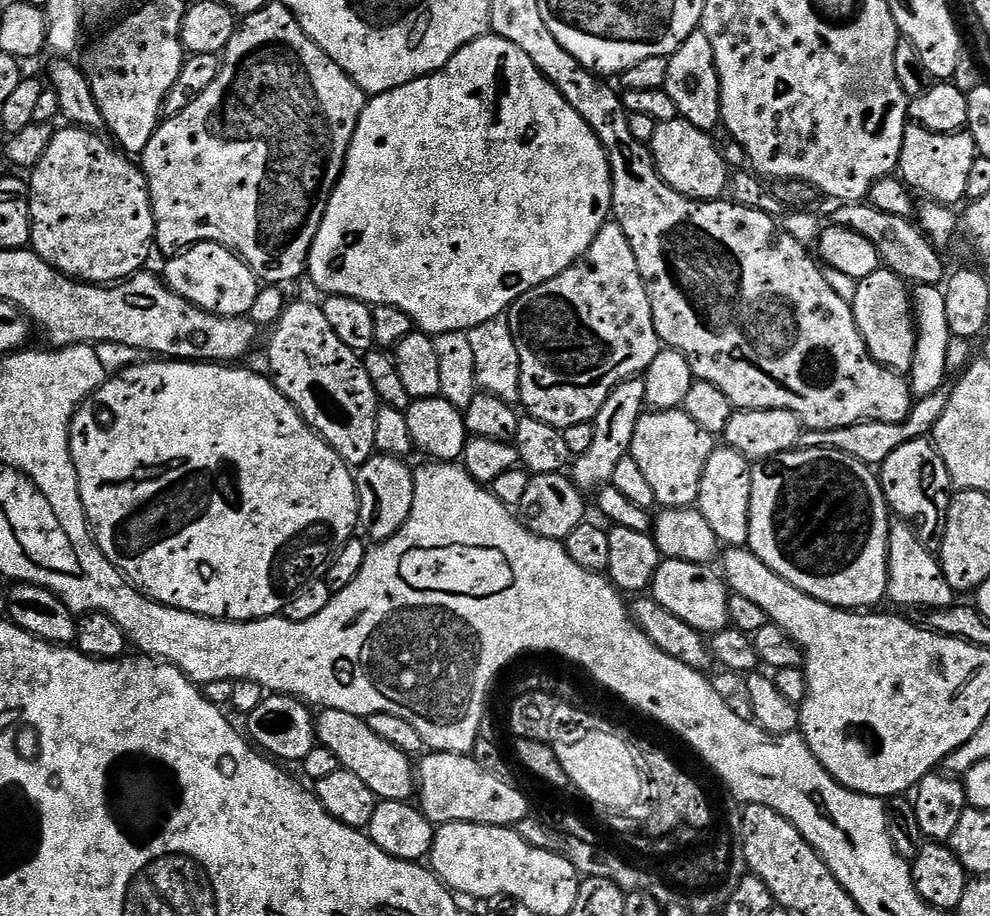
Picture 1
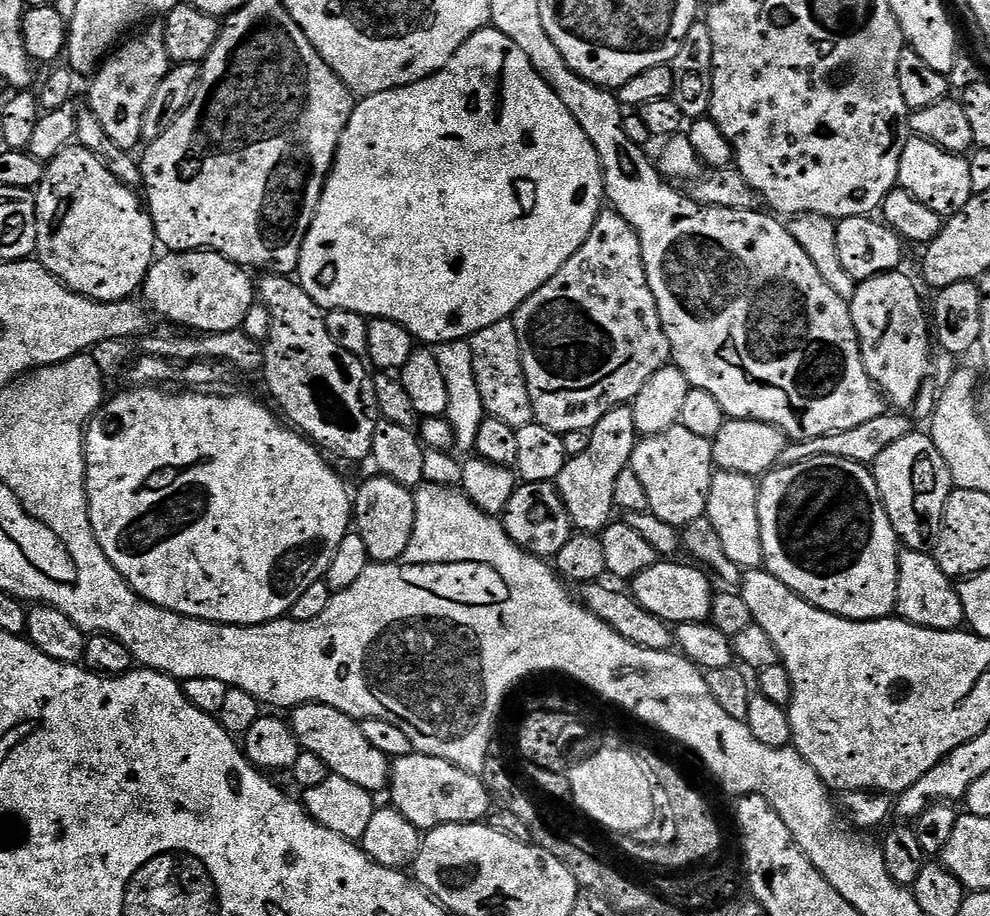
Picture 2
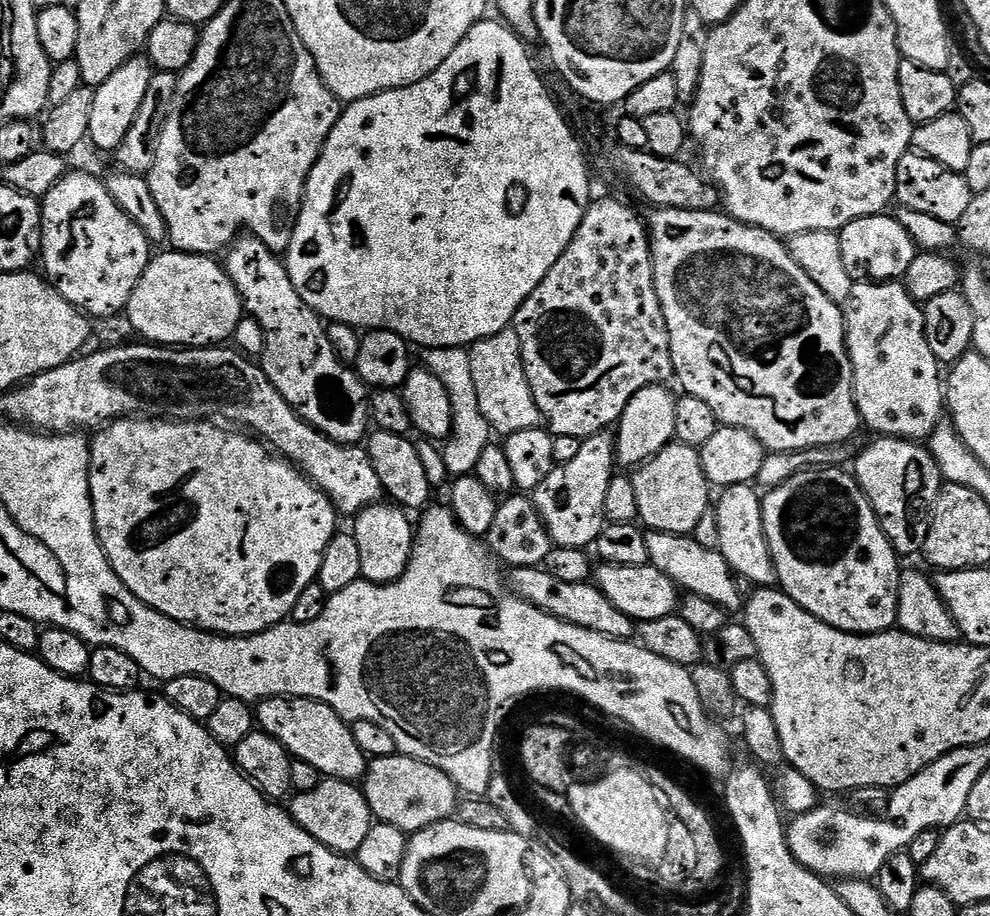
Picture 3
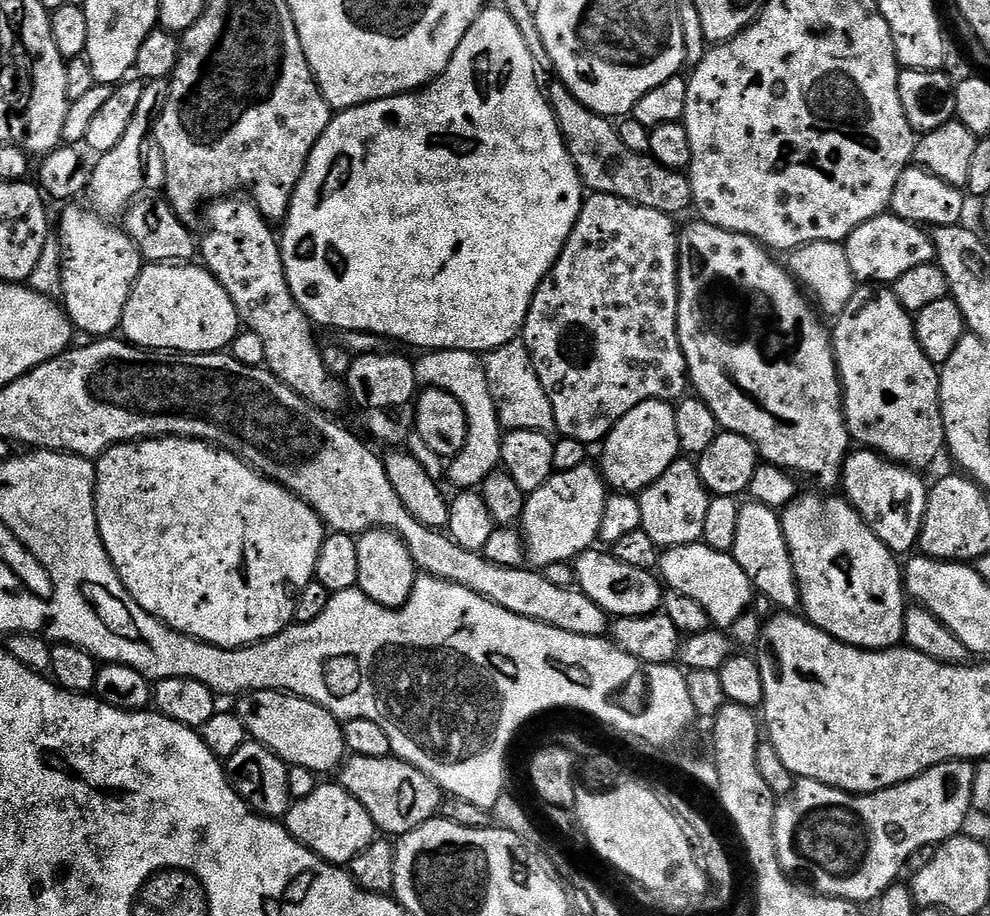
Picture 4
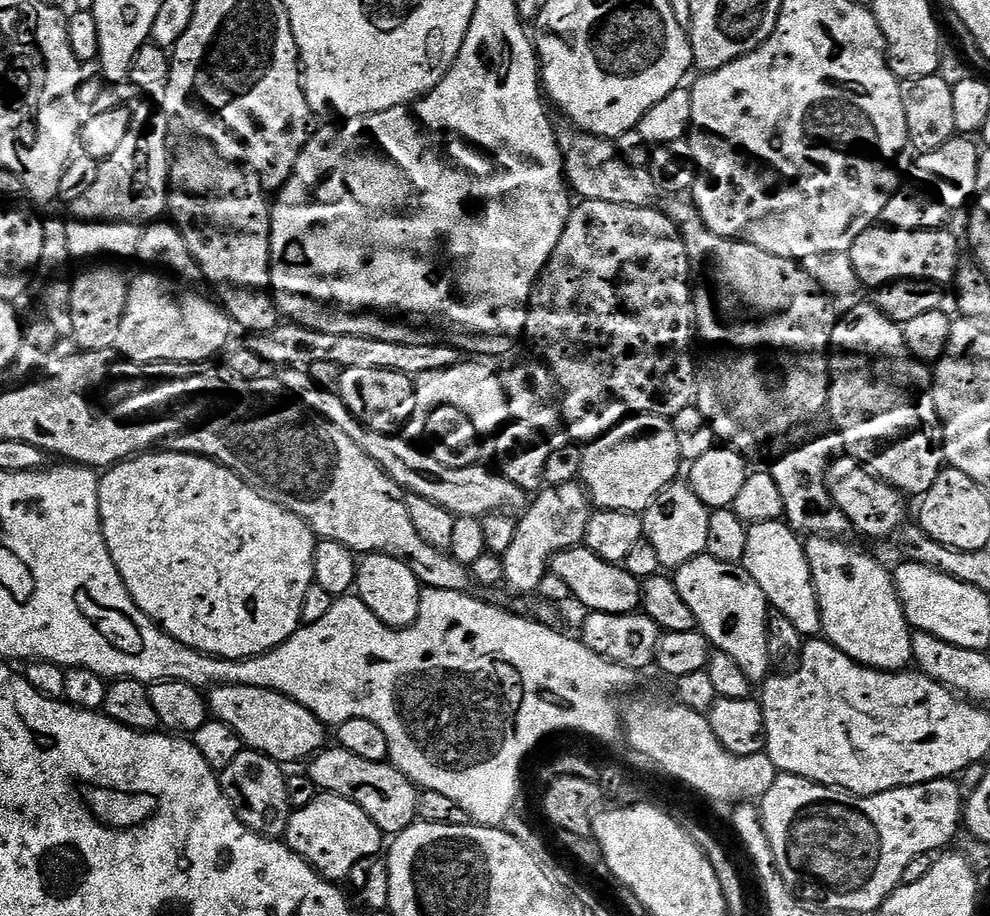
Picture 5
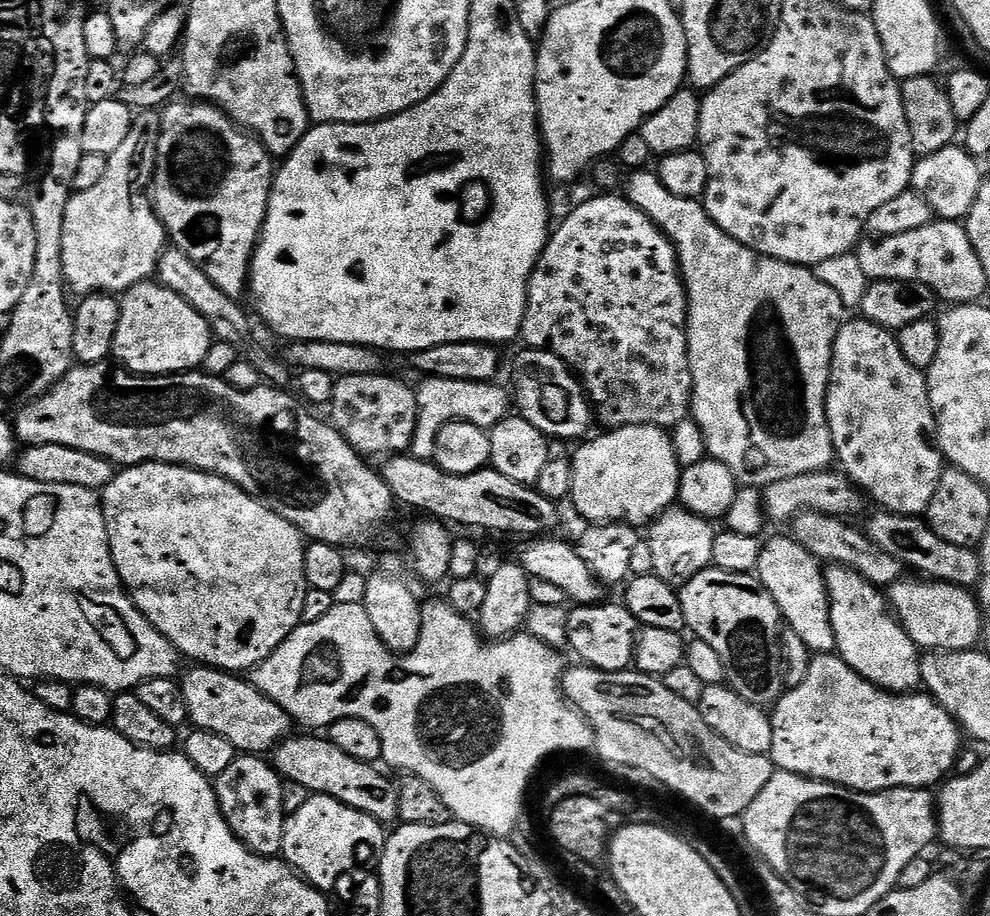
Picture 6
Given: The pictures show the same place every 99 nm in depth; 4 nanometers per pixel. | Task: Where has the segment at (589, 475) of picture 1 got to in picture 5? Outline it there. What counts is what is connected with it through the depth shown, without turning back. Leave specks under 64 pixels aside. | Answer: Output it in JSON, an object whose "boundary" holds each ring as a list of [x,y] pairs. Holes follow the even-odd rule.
{"boundary":[[[579,483],[557,488],[545,487],[517,519],[514,543],[502,557],[504,584],[516,592],[535,593],[540,587],[542,578],[550,570],[552,559],[562,550],[583,545],[586,526],[593,511],[594,505]]]}

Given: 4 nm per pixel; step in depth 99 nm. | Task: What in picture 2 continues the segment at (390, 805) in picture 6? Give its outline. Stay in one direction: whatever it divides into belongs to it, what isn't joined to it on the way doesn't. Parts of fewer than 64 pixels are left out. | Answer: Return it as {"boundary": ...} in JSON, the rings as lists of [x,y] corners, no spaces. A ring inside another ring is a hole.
{"boundary":[[[414,750],[408,756],[395,757],[391,765],[391,807],[396,808],[406,822],[414,822],[418,829],[431,830],[443,824],[478,824],[487,821],[493,811],[494,797],[481,777],[446,762],[446,758],[434,758]]]}

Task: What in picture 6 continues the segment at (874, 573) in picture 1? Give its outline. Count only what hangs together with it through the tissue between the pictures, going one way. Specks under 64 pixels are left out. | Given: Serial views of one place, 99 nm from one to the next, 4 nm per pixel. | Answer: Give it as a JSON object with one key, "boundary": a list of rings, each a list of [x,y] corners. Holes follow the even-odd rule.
{"boundary":[[[841,564],[827,565],[824,581],[828,587],[830,622],[834,626],[836,652],[840,659],[859,676],[888,692],[903,694],[917,691],[921,687],[922,652],[896,619],[885,593],[866,582],[862,574]]]}

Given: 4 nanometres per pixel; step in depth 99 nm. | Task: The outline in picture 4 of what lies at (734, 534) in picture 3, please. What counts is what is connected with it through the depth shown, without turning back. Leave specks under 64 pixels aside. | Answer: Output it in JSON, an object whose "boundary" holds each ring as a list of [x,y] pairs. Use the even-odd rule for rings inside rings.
{"boundary":[[[755,502],[740,504],[738,514],[738,530],[734,537],[731,556],[738,566],[746,570],[746,578],[750,578],[753,588],[761,597],[764,596],[780,610],[796,610],[800,608],[800,587],[794,574],[794,562],[790,558],[790,550],[786,546],[786,534],[782,530],[780,512]]]}

